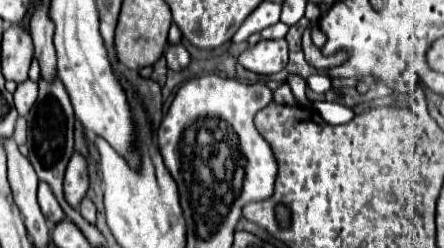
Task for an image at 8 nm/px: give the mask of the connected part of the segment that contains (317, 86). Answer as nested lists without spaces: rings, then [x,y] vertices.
[[[310,75],[310,77],[306,79],[306,83],[308,83],[308,87],[310,87],[314,93],[326,93],[326,91],[332,87],[330,77],[326,77],[326,75]]]

